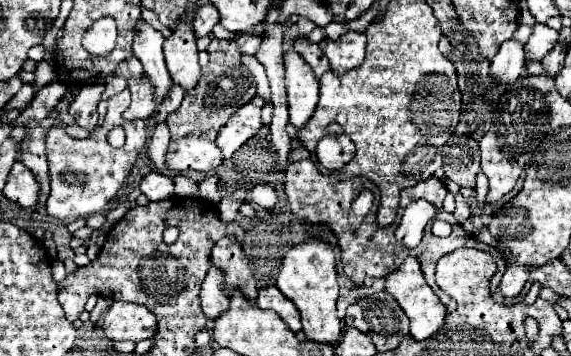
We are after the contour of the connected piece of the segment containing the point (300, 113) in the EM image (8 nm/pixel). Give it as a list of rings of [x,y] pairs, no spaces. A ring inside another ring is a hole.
[[[287,49],[283,55],[285,61],[285,85],[289,101],[289,121],[293,127],[301,129],[311,119],[317,101],[319,101],[319,81],[315,79],[309,65],[301,59],[299,53]]]

